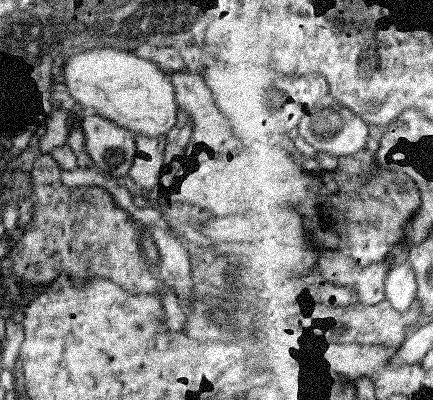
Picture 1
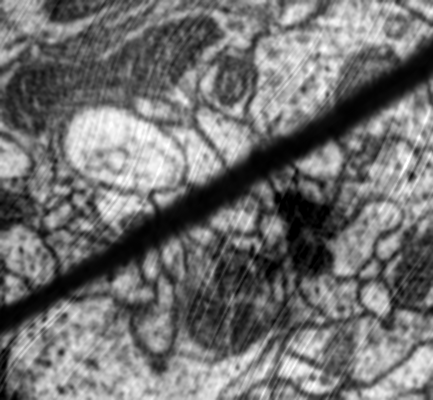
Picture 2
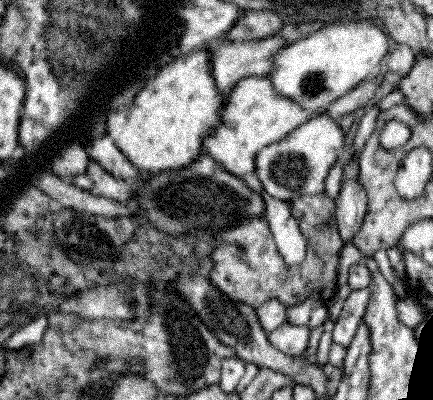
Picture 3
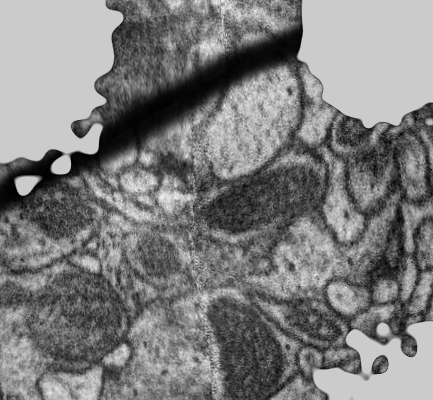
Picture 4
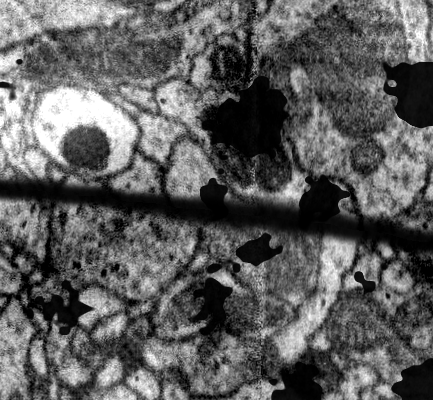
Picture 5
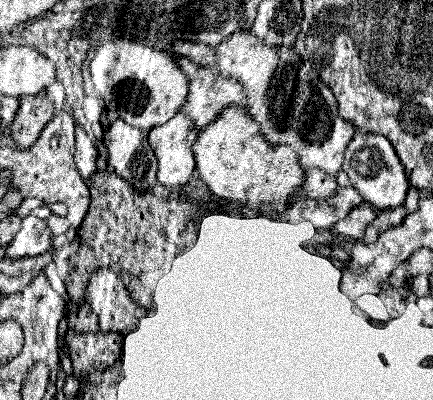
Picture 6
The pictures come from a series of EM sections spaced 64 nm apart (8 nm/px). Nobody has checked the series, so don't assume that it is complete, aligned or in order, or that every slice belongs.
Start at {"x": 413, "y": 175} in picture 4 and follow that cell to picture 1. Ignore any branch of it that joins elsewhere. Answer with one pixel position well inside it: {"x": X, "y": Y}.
{"x": 58, "y": 129}

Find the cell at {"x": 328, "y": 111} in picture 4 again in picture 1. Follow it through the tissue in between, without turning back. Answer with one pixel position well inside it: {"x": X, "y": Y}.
{"x": 146, "y": 169}

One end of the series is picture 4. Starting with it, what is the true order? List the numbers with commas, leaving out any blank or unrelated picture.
4, 3, 5, 6, 2, 1

